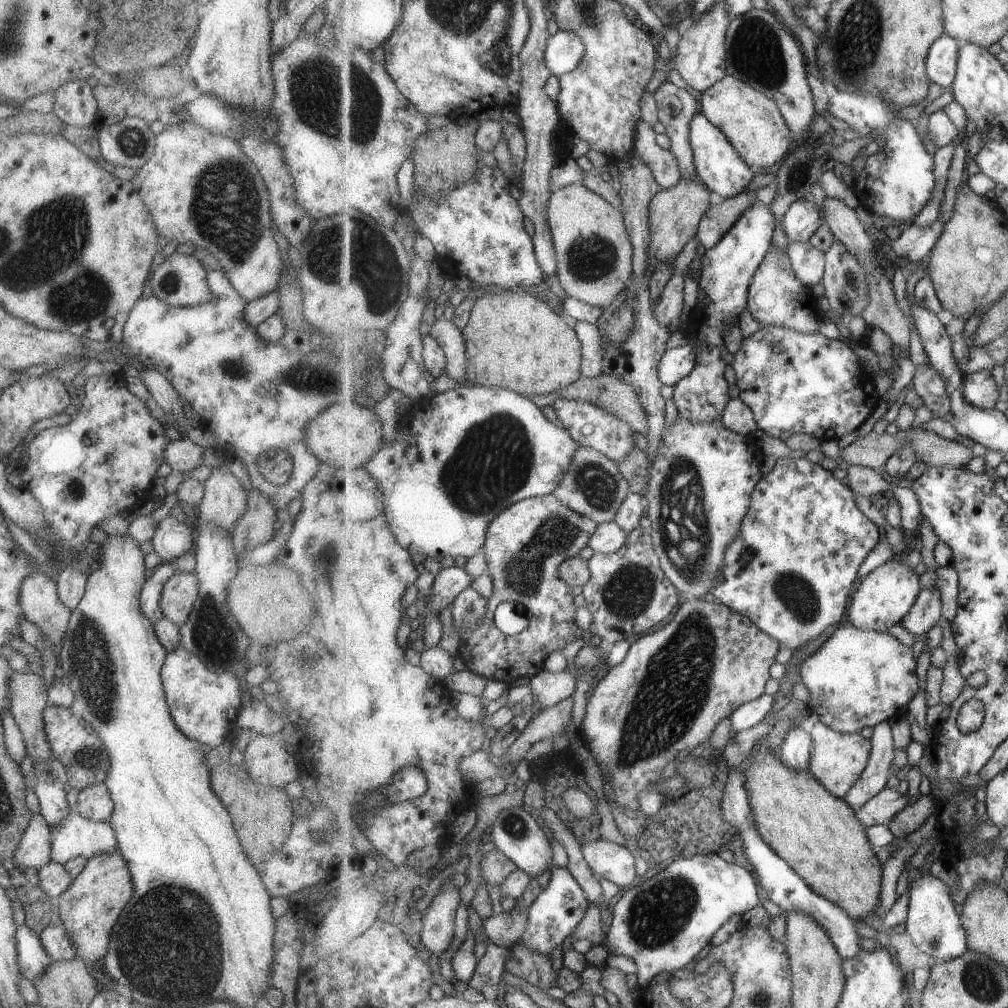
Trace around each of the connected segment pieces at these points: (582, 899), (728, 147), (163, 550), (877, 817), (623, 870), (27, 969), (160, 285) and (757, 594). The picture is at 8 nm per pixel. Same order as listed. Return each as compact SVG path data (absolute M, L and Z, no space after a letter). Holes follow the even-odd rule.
M556 867L546 879L544 890L540 893L534 904L530 906L530 920L520 943L528 948L542 952L542 955L552 955L552 952L566 942L570 934L574 934L580 922L586 918L586 912L591 908L591 902L581 881L568 867Z
M702 112L692 124L691 142L695 149L698 173L705 184L715 193L733 198L743 193L759 171L748 165L741 153L734 147L728 136Z
M169 515L158 523L151 539L157 554L163 562L177 560L180 556L193 551L194 527L186 526L174 516Z
M888 788L872 798L864 808L857 810L858 817L866 827L890 825L892 820L909 806L912 798L896 791L896 789L890 790Z
M603 838L583 845L586 859L597 877L610 880L620 888L636 881L638 864L636 855L628 848Z
M20 926L16 932L17 958L20 973L31 983L52 964L52 958L44 950L39 934L28 926Z
M175 251L151 272L153 296L170 306L196 306L214 300L206 282L207 271L196 256Z
M807 457L802 459L778 459L774 470L762 478L761 484L758 484L757 491L754 492L753 504L752 508L750 508L749 516L746 516L744 524L742 524L740 536L738 536L737 540L734 540L733 544L730 544L730 549L726 552L726 561L724 566L722 566L721 576L714 582L710 597L730 606L734 611L748 616L765 632L779 639L784 645L784 648L788 647L792 651L798 650L817 639L828 626L835 628L842 618L846 616L846 608L848 608L848 600L850 600L852 586L856 584L861 568L866 563L866 560L869 559L874 548L877 548L878 544L881 544L880 540L882 540L882 532L880 532L878 524L872 522L860 510L854 490L846 482L843 482L843 480L838 480L834 472L826 470L824 466L820 466L820 464L809 460ZM745 551L752 553L752 560L746 560L744 558Z

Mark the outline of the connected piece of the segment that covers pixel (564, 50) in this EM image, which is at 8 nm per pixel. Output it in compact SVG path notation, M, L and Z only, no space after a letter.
M561 31L551 36L546 50L546 64L558 78L573 72L586 55L586 44L577 33Z

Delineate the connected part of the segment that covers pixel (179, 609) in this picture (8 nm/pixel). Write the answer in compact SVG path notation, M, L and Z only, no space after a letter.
M177 569L161 591L160 609L163 618L174 622L178 627L185 624L194 608L198 592L195 572Z

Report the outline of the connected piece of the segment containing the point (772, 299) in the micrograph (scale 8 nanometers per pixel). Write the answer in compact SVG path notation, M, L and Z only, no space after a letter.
M772 248L765 263L754 276L750 288L749 310L754 318L763 326L786 326L796 328L800 332L820 333L822 311L826 302L813 294L812 290L793 273L793 264L789 254Z

